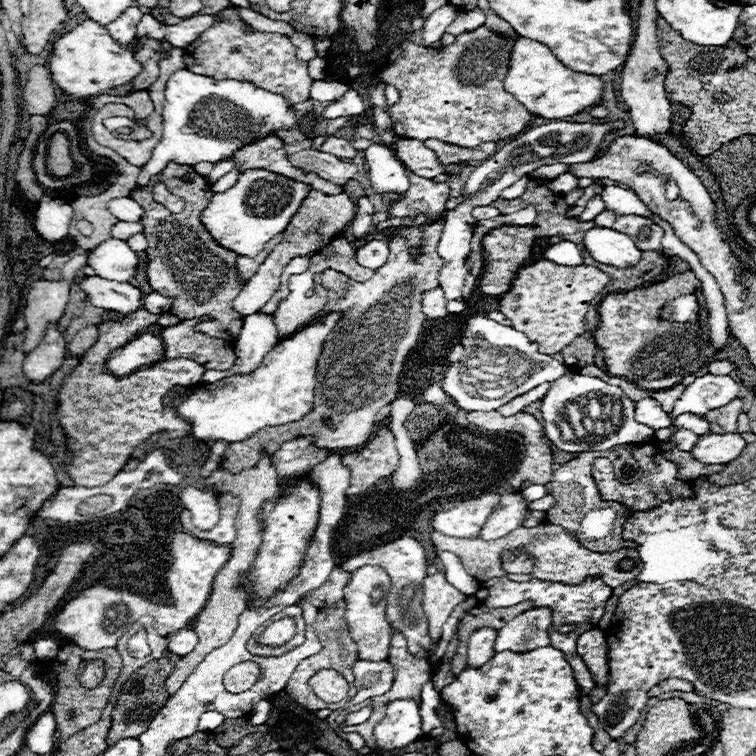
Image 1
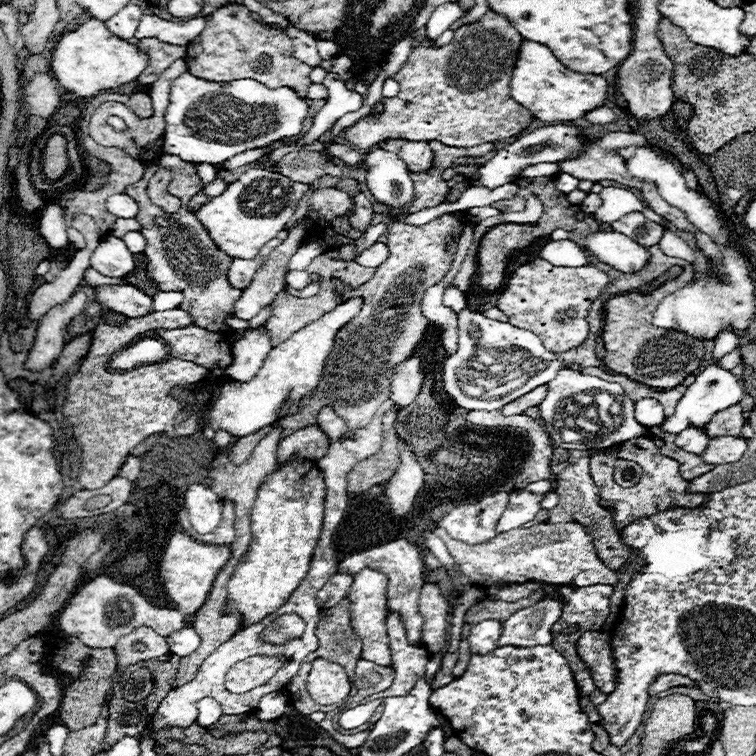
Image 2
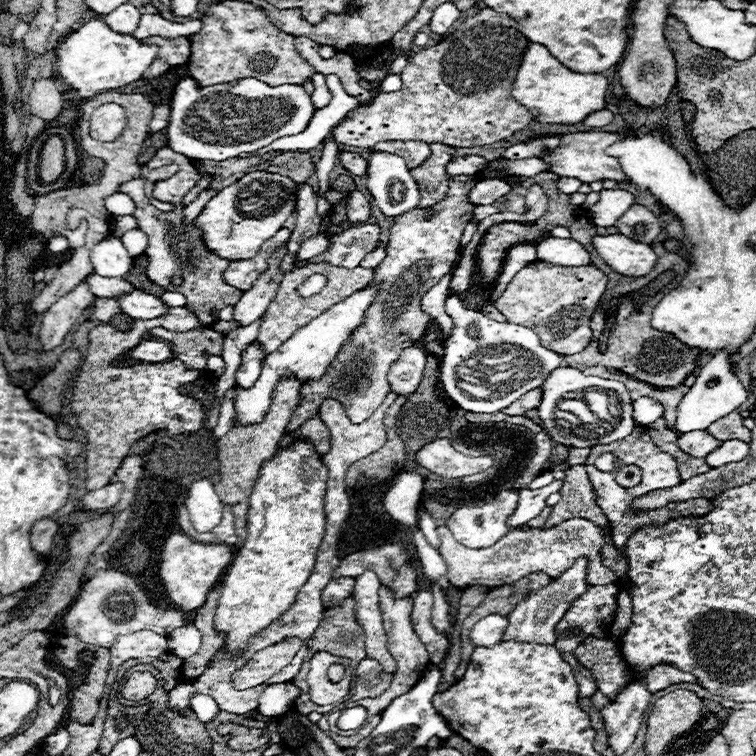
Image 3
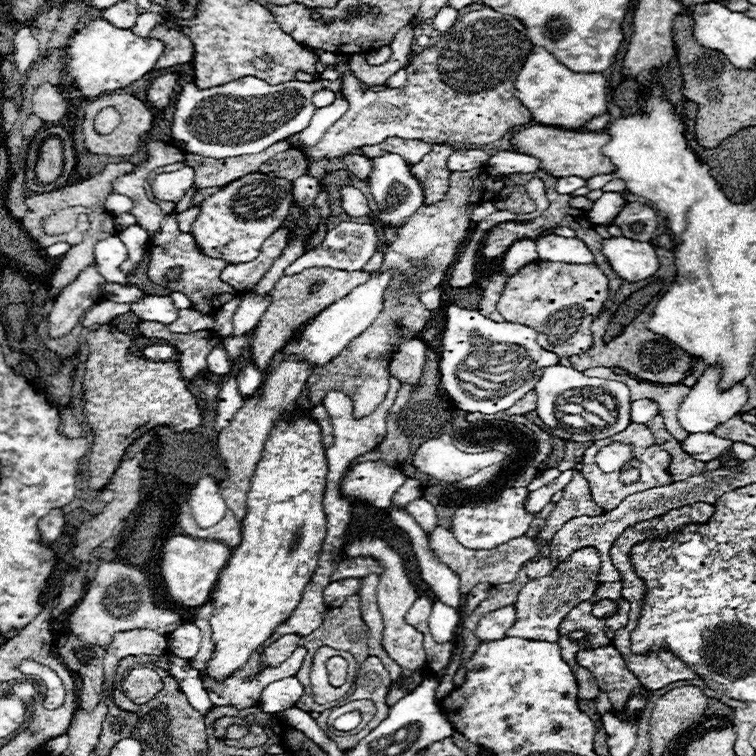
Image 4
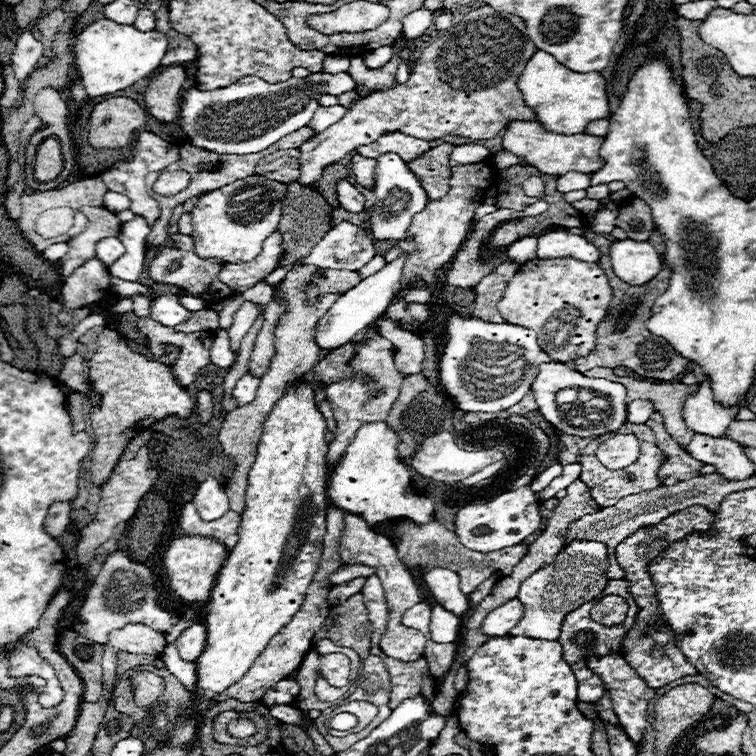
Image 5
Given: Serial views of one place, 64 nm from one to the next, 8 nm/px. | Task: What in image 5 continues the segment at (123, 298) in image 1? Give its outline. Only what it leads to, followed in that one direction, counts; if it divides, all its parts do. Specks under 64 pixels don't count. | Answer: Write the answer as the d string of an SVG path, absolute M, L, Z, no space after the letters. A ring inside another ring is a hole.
M166 294L166 296L156 298L156 302L150 306L150 318L154 318L156 322L160 322L164 326L178 326L178 324L190 320L192 312L186 310L176 296Z

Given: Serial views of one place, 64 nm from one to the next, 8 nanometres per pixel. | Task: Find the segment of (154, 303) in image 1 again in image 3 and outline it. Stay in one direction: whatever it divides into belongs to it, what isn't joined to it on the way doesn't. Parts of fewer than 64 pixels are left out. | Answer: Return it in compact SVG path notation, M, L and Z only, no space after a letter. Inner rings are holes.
M164 292L162 294L162 300L172 306L172 308L180 308L180 306L186 306L186 298L180 294L180 292Z

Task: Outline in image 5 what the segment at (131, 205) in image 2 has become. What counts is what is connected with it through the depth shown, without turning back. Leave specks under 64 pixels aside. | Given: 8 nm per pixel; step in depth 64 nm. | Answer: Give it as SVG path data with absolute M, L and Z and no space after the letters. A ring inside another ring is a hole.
M108 192L104 196L104 206L112 212L120 212L120 210L126 210L130 206L130 200L122 194L116 194L116 192Z

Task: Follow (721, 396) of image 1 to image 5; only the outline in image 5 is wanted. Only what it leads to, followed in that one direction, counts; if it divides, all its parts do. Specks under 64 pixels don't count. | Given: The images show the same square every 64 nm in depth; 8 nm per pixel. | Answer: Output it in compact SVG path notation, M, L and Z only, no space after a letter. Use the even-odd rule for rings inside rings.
M706 378L700 384L700 390L686 400L682 416L694 432L724 438L734 412L736 408L722 408L720 404L714 402L710 380Z

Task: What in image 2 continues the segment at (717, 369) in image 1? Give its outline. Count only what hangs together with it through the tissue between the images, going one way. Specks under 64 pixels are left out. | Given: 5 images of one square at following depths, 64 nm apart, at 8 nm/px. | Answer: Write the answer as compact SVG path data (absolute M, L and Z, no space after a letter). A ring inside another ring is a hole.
M738 347L730 354L724 356L724 358L722 358L718 363L718 366L726 370L732 370L741 362L742 362L742 349L741 347Z

